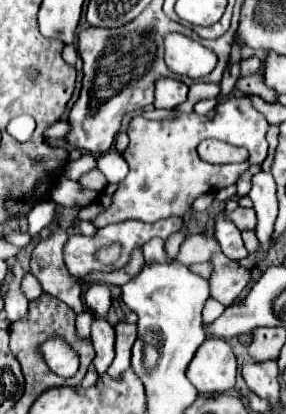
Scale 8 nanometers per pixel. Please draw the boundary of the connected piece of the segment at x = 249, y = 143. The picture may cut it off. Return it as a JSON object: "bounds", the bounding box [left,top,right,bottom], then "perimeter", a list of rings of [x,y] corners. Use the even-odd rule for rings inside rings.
{"bounds":[91,95,269,229],"perimeter":[[[247,95],[225,97],[215,105],[215,109],[209,115],[197,115],[195,111],[191,111],[161,121],[149,121],[141,115],[133,117],[127,129],[131,143],[123,153],[125,161],[129,163],[129,175],[117,185],[111,197],[111,205],[105,209],[105,213],[97,215],[91,223],[97,229],[101,229],[109,223],[121,223],[127,219],[153,223],[173,215],[183,217],[199,195],[237,183],[237,179],[249,169],[251,163],[265,161],[269,149],[265,139],[267,129],[267,119],[253,107]],[[203,139],[219,139],[229,145],[245,147],[251,157],[247,163],[239,165],[205,163],[195,153],[197,145]]]}

